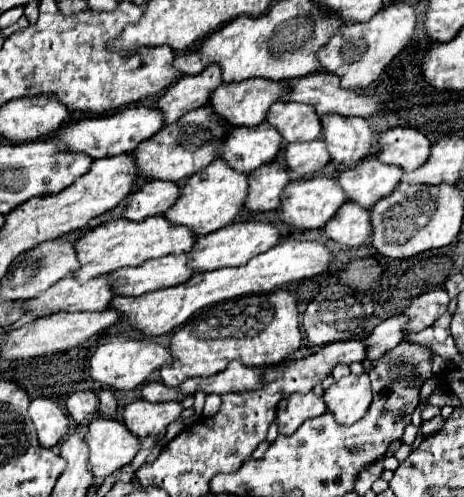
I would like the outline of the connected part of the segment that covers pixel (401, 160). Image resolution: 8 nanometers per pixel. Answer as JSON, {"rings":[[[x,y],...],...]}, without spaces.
{"rings":[[[393,127],[381,133],[375,157],[387,165],[397,165],[403,171],[415,171],[429,157],[431,141],[415,129]]]}

